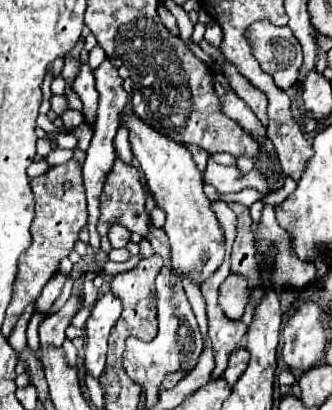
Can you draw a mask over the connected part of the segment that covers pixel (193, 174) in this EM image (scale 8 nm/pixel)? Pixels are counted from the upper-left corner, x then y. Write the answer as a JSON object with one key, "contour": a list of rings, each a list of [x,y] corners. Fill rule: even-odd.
{"contour":[[[124,112],[120,116],[120,126],[128,128],[132,154],[138,160],[138,166],[144,172],[146,184],[152,190],[158,206],[166,210],[164,232],[172,244],[174,272],[180,276],[190,276],[196,284],[202,284],[222,264],[224,258],[224,236],[214,212],[210,210],[210,200],[202,190],[202,172],[196,168],[192,154],[182,144],[156,132],[134,112]],[[204,250],[210,252],[210,260],[206,264],[202,264]]]}

